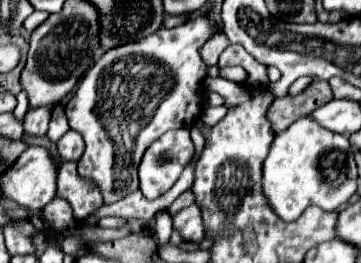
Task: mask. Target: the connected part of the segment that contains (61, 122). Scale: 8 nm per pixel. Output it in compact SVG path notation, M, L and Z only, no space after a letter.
M59 104L53 114L51 114L51 122L49 122L49 138L55 142L59 140L59 136L63 136L65 132L69 130L69 124L67 124L67 116L65 116L65 104Z

